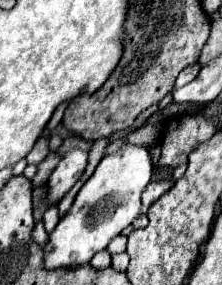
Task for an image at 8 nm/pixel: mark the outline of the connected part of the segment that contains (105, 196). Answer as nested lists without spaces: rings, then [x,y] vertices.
[[[126,145],[122,147],[122,151],[104,157],[96,171],[92,173],[92,177],[82,185],[82,189],[78,191],[70,211],[60,219],[60,223],[56,225],[56,229],[48,235],[48,243],[44,245],[44,267],[46,269],[60,269],[60,267],[80,267],[90,263],[90,259],[108,247],[108,243],[120,235],[122,229],[126,229],[140,213],[142,213],[142,203],[140,203],[140,195],[144,191],[144,187],[148,185],[150,177],[148,177],[148,149],[144,145]]]

